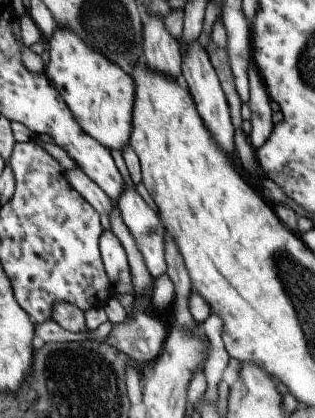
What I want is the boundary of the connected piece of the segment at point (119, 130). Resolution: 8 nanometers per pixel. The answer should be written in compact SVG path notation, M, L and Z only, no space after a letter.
M56 25L49 35L50 63L45 67L44 73L51 84L64 98L73 116L78 120L80 127L99 144L108 149L121 149L130 144L132 131L132 112L135 104L135 83L130 74L120 69L115 63L106 59L99 51L96 51L82 36L72 28L63 28Z

